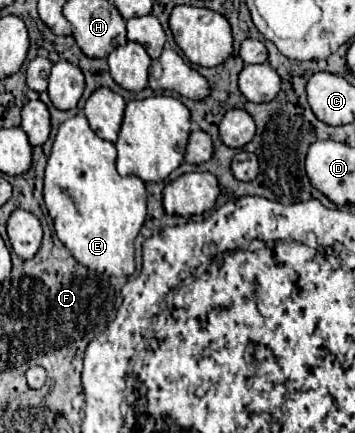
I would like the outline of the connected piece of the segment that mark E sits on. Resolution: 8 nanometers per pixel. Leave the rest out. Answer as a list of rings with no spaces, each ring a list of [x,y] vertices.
[[[77,112],[59,126],[51,156],[45,166],[45,204],[55,224],[57,238],[71,250],[79,264],[109,276],[131,276],[135,272],[133,242],[145,222],[147,190],[143,182],[129,182],[115,170],[115,144],[101,140],[89,126],[83,112]]]

